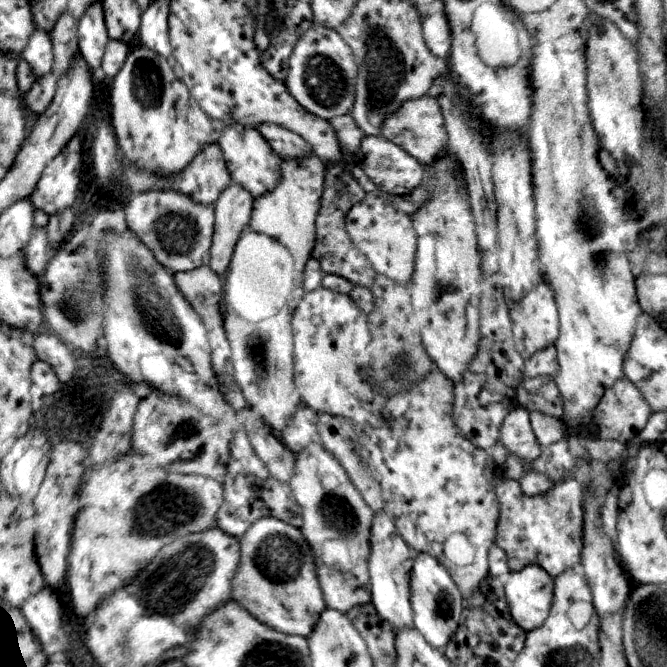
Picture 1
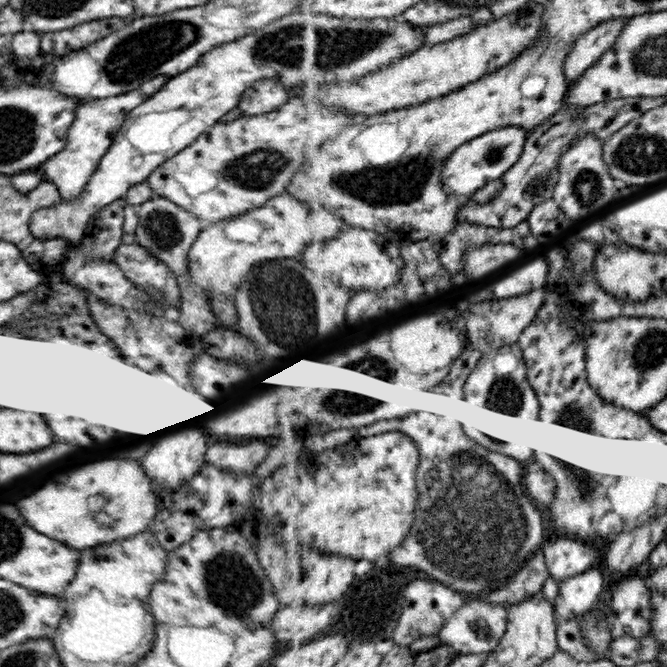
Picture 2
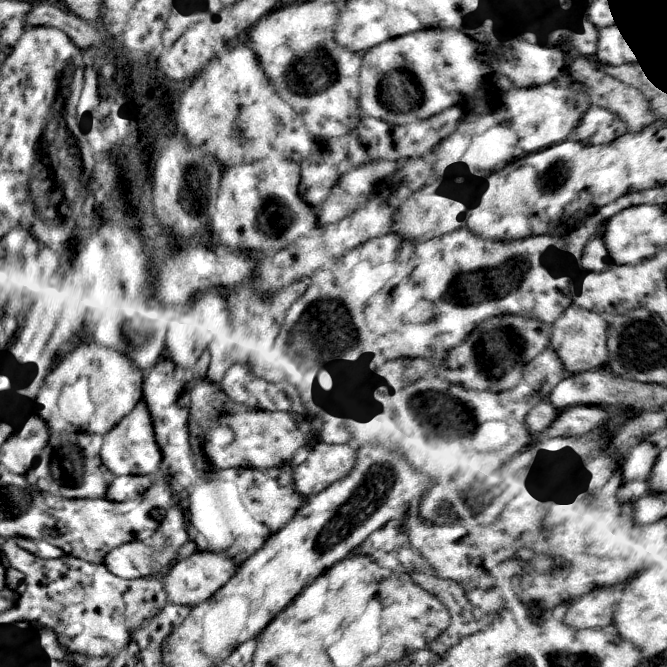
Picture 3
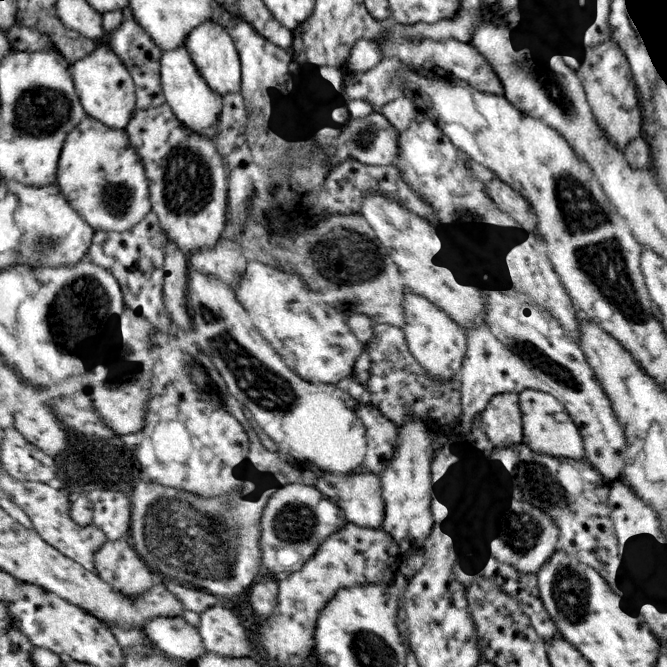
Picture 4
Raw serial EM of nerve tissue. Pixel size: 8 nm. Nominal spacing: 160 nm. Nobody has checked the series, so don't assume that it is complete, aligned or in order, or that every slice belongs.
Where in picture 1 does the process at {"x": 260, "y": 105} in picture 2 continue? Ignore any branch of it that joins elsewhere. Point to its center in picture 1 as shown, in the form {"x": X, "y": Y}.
{"x": 535, "y": 325}

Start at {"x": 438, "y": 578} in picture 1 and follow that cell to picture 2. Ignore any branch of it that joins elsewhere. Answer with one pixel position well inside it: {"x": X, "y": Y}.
{"x": 10, "y": 431}

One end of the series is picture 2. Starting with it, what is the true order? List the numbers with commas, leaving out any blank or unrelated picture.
2, 4, 1, 3

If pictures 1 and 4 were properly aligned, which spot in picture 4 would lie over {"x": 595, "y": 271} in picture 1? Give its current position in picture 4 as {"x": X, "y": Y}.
{"x": 575, "y": 212}

